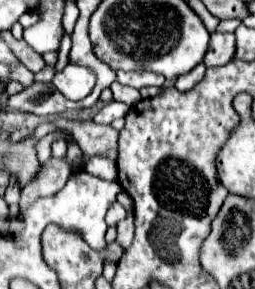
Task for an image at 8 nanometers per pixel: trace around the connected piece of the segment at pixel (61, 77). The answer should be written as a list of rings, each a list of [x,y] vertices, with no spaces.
[[[66,65],[62,71],[58,71],[51,80],[54,87],[66,97],[73,101],[79,101],[86,97],[94,87],[94,73],[86,67],[77,65]]]

